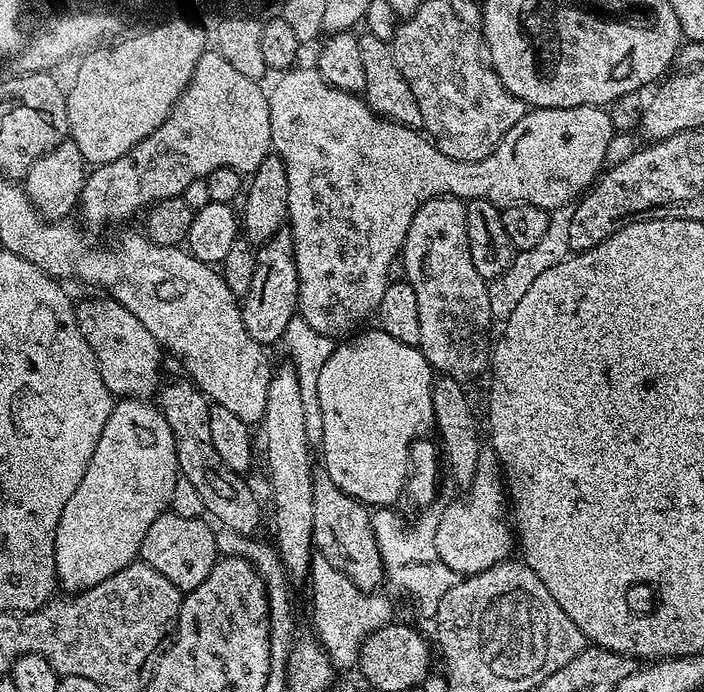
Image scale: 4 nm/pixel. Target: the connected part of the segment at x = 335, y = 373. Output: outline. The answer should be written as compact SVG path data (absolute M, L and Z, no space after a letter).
M379 330L364 331L357 331L337 343L318 374L318 402L324 431L323 471L336 486L361 504L392 506L405 495L412 444L427 437L436 422L432 401L434 369L417 345L398 342L398 338L390 338L390 334Z

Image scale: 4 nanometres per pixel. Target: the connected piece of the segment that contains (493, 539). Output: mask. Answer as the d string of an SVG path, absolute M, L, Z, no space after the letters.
M481 451L478 458L478 470L472 479L472 485L463 495L464 500L456 500L449 508L445 507L442 511L436 534L438 554L442 562L446 562L446 566L450 566L450 570L454 570L461 577L477 576L478 573L490 570L494 565L509 559L514 552L514 528L510 523L510 501L506 495L506 481L495 452Z

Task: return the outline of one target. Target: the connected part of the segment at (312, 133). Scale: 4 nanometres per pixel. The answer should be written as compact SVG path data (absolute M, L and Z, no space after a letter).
M296 66L291 70L285 71L279 77L281 80L273 86L272 92L270 88L270 91L267 93L268 109L270 110L270 134L272 135L272 146L275 155L282 158L284 169L286 170L286 182L288 183L287 227L292 233L294 258L298 266L298 282L300 283L298 315L312 326L314 330L318 330L318 334L322 334L323 336L331 336L333 338L347 337L349 334L355 333L363 325L360 324L363 320L368 320L371 316L373 319L379 313L382 294L386 294L390 283L388 271L391 270L392 263L395 262L396 264L398 257L401 255L401 247L404 239L407 238L407 231L410 230L411 220L414 218L415 212L419 210L420 204L426 203L432 197L446 195L456 197L463 202L469 200L489 200L497 206L533 204L539 208L549 210L561 207L563 204L571 204L581 193L591 188L601 175L604 167L604 159L606 158L606 146L609 145L610 138L614 133L607 111L600 106L532 108L525 111L524 117L518 122L514 122L514 126L510 126L510 130L506 130L502 142L498 142L498 146L485 160L475 160L472 164L465 164L456 161L454 158L450 158L446 154L442 154L442 150L438 150L431 139L427 135L421 134L415 127L399 124L396 120L378 115L369 106L368 101L364 99L363 95L330 86L326 82L326 78L322 78L322 74L316 71L315 67L300 67Z

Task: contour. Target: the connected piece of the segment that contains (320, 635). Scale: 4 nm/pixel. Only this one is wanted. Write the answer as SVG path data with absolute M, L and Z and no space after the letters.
M316 554L312 557L312 570L306 584L312 587L312 624L316 627L315 639L328 652L337 669L343 670L360 659L360 646L365 636L384 627L393 619L392 604L381 594L364 592L346 574L342 574L326 558Z

